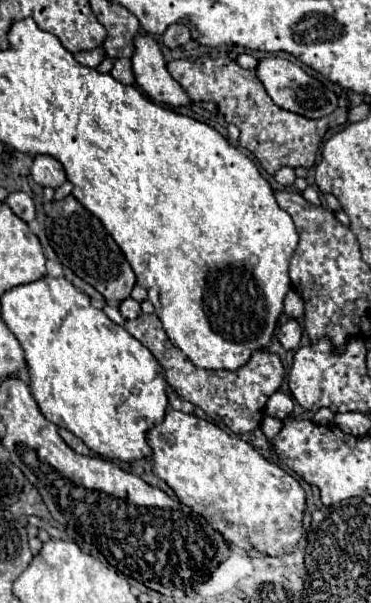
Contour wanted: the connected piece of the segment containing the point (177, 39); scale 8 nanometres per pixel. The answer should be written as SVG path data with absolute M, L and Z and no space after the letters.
M172 24L166 28L164 32L164 44L168 48L176 48L176 46L184 46L186 42L190 42L190 30L184 24Z

